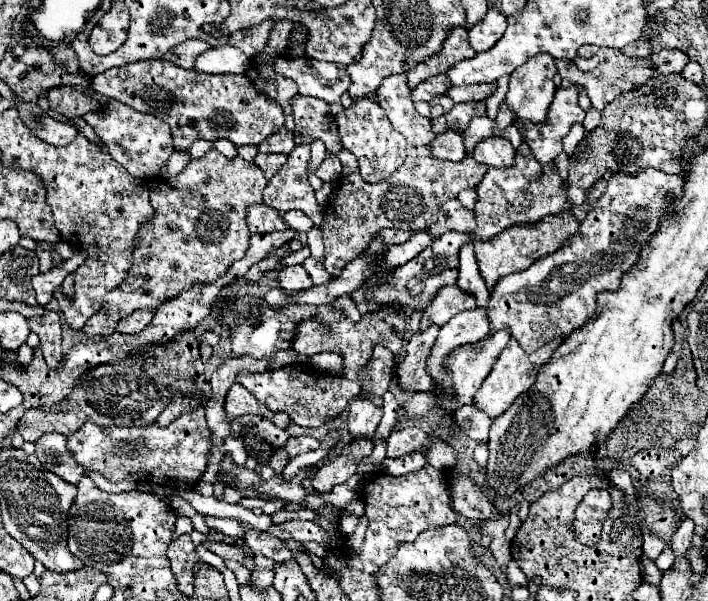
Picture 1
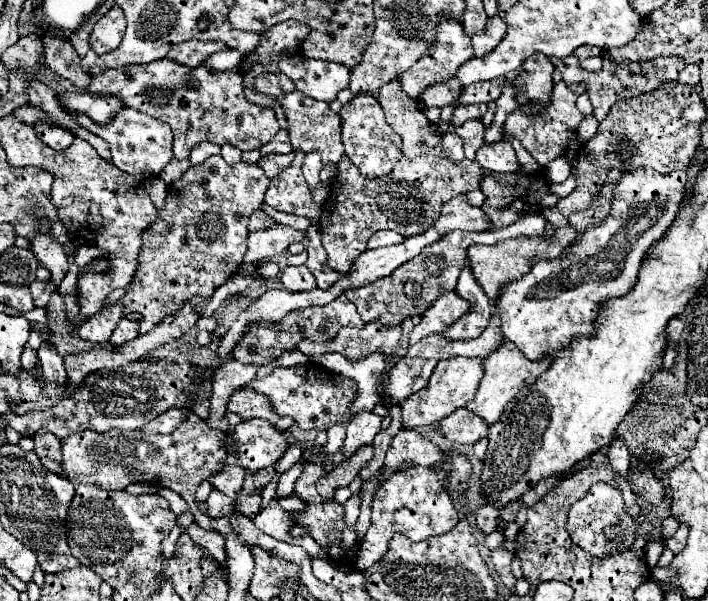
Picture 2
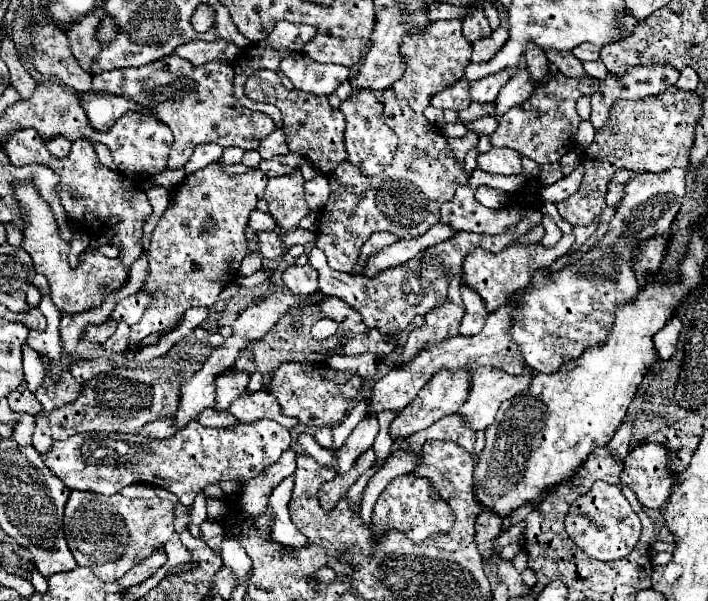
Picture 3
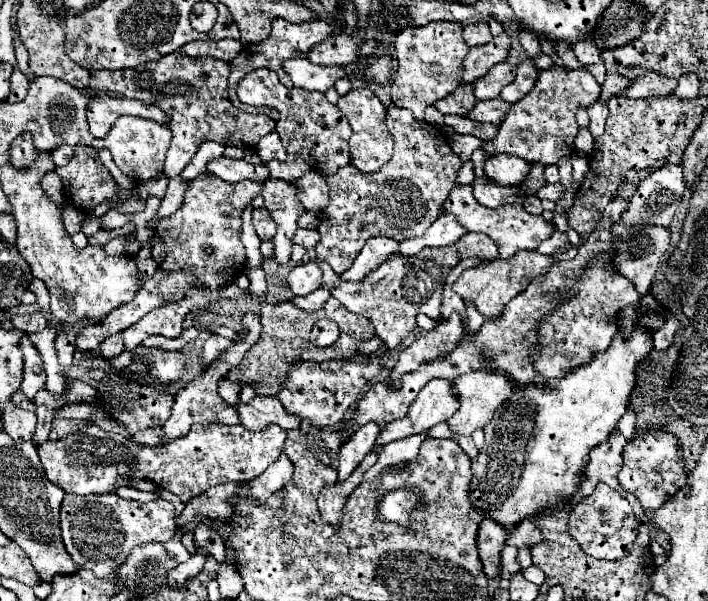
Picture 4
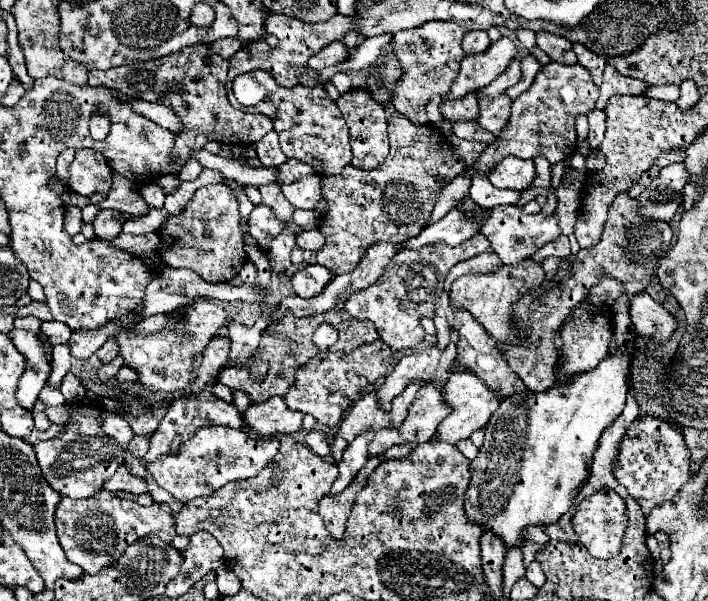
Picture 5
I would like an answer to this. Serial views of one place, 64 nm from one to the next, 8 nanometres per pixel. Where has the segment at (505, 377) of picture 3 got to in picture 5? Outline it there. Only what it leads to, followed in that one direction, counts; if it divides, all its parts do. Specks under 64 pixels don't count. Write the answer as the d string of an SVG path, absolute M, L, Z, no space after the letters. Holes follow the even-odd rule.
M454 372L444 384L444 400L452 404L452 414L440 422L434 440L444 440L450 444L456 444L462 438L470 438L474 430L484 428L490 416L494 414L494 410L500 406L500 396L484 380L480 380L480 376L472 372Z

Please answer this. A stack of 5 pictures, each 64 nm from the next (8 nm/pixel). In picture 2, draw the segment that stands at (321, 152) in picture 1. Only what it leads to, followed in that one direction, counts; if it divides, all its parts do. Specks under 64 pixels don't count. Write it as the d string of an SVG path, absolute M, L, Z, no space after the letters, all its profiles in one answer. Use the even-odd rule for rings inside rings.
M314 150L314 152L310 152L310 154L306 156L304 166L302 166L304 178L306 178L306 182L308 182L308 186L310 186L310 188L318 186L318 182L320 182L318 172L320 172L320 170L322 170L322 158L320 158L320 152L318 152L318 150Z

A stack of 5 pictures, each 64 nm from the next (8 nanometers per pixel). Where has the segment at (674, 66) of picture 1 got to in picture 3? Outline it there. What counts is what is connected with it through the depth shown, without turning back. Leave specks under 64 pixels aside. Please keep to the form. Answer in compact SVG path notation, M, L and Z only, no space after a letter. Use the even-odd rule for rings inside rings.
M546 52L546 56L548 56L548 60L552 62L552 64L556 64L558 66L558 70L564 74L564 76L568 76L568 78L584 78L584 76L588 76L584 70L582 70L582 62L574 56L574 54L564 54L564 56L560 56L560 52ZM652 64L628 68L624 74L608 72L606 80L600 82L600 88L592 94L592 124L598 128L604 126L610 106L620 100L640 100L644 96L660 94L668 86L676 84L680 72L670 64Z

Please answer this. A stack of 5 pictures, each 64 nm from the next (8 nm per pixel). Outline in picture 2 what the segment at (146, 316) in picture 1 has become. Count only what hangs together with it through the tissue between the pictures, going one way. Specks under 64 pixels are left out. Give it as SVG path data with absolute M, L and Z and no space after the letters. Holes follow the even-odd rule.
M122 318L114 330L114 334L110 336L110 344L112 346L120 346L128 340L134 340L138 336L138 330L140 330L140 322L142 320L130 320L130 318Z

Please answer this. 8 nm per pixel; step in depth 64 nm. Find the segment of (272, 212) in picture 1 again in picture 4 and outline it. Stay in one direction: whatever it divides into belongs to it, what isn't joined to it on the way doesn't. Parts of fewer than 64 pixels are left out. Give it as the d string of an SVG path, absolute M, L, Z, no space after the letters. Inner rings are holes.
M254 208L252 212L252 226L258 232L258 236L264 238L272 238L276 234L276 222L272 220L270 212L266 208Z

